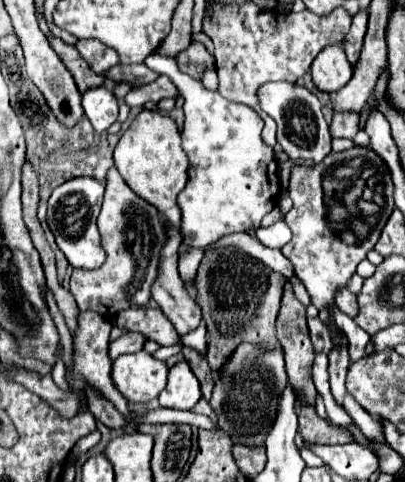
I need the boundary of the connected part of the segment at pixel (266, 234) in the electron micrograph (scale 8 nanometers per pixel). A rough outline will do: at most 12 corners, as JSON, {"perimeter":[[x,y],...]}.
{"perimeter":[[284,221],[256,229],[266,247],[282,249],[292,233]]}

